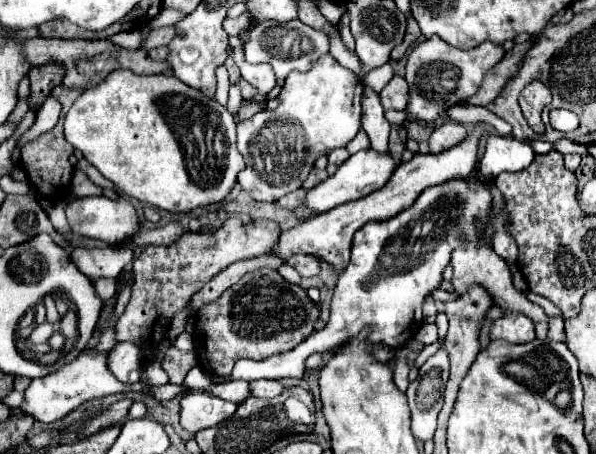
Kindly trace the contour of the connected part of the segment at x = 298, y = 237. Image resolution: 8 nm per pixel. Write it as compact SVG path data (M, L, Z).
M473 123L471 133L467 133L467 137L457 143L455 147L439 153L439 155L413 155L407 163L401 163L395 173L391 175L391 179L387 181L387 185L383 185L379 191L373 191L367 199L359 199L359 203L345 203L343 207L335 207L323 215L315 215L313 219L303 221L299 227L293 227L291 231L283 231L277 245L275 245L275 255L279 255L281 259L287 259L295 253L309 253L315 257L325 259L327 263L331 263L337 273L343 273L345 265L347 265L347 257L349 257L349 247L351 247L351 239L355 235L355 231L359 231L365 223L369 221L385 221L391 215L397 215L399 211L411 207L415 203L415 199L421 195L421 191L425 191L427 187L435 187L453 179L469 179L471 171L477 165L477 145L479 139L483 135L481 123Z

